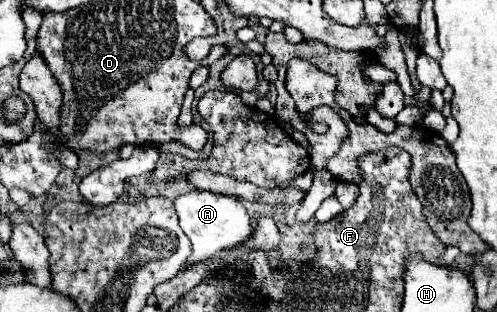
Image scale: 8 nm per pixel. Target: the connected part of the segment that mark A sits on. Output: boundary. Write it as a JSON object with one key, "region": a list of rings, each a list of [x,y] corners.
{"region":[[[192,191],[186,195],[178,195],[174,205],[180,217],[180,227],[192,243],[192,253],[182,265],[182,269],[190,269],[198,263],[204,263],[206,259],[218,255],[220,251],[236,249],[254,235],[254,223],[250,221],[242,201],[236,197],[218,195],[212,191]]]}

